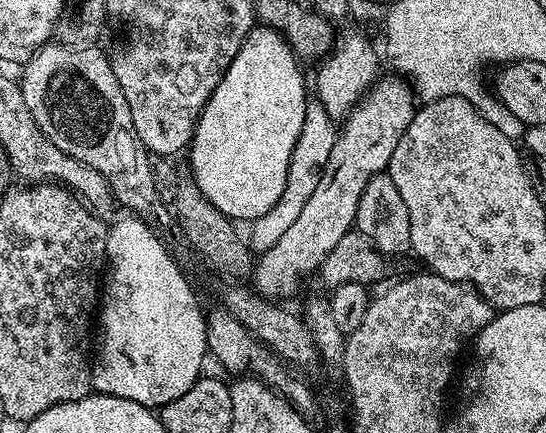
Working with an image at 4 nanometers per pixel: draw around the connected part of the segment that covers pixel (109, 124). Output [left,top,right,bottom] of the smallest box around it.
[20,43,168,223]

